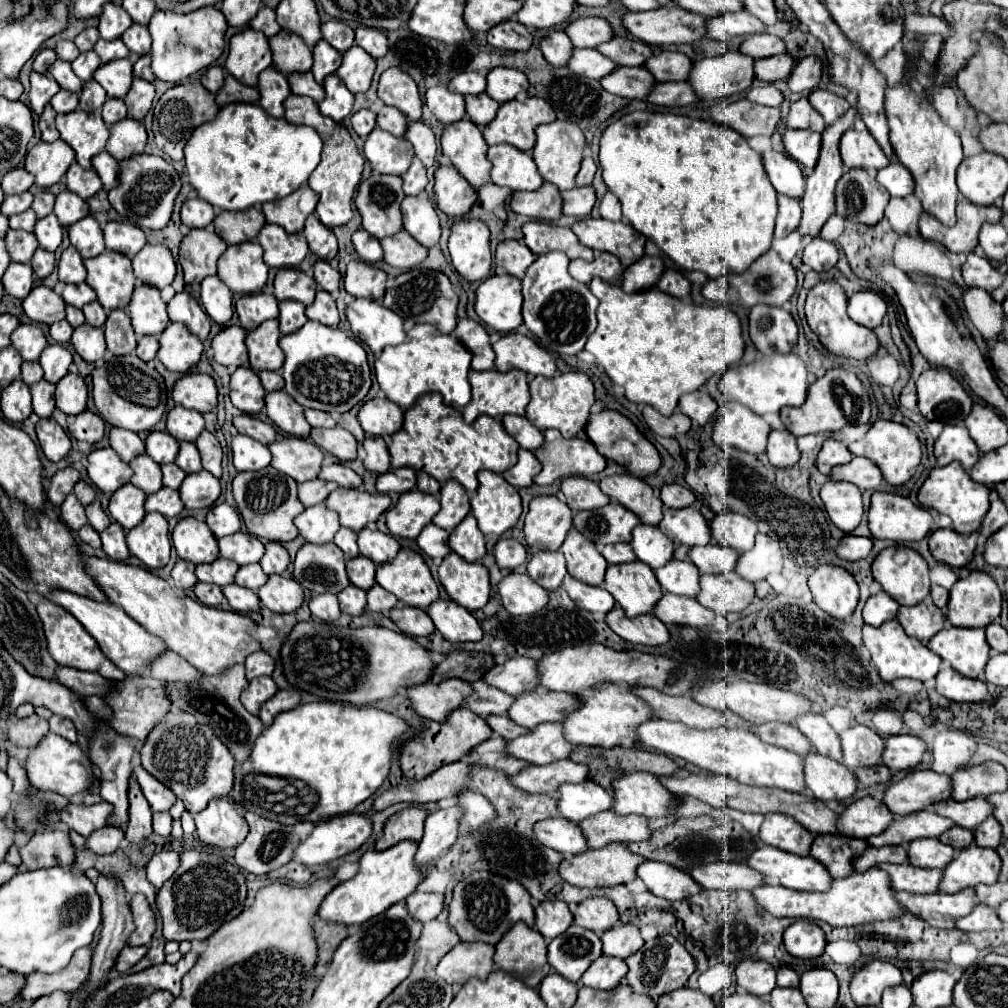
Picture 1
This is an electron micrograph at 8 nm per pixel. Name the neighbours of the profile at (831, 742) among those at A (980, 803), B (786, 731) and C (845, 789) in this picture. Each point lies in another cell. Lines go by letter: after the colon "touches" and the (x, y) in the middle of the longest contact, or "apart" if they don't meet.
A: apart
B: touches (805, 736)
C: touches (826, 756)

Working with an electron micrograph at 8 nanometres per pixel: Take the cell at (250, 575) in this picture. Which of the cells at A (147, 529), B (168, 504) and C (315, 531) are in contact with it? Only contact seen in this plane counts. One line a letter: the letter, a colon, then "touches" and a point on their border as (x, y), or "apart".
A: apart
B: apart
C: apart

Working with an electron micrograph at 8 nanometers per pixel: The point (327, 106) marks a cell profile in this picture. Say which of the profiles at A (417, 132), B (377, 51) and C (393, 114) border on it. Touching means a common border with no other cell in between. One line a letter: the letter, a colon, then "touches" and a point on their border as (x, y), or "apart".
A: apart
B: apart
C: apart

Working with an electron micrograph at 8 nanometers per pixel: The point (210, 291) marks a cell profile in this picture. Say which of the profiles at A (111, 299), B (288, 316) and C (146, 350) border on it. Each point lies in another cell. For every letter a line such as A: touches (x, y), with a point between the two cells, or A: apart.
A: apart
B: apart
C: apart

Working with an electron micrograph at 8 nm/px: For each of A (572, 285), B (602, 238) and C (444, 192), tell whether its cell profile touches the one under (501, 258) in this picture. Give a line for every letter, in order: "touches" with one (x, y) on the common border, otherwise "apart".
A: touches (527, 267)
B: apart
C: apart

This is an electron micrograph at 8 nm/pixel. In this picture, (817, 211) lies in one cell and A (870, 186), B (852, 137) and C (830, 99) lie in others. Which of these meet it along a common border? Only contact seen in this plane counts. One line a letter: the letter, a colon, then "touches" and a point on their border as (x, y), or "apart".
A: touches (834, 190)
B: touches (839, 149)
C: touches (840, 116)

